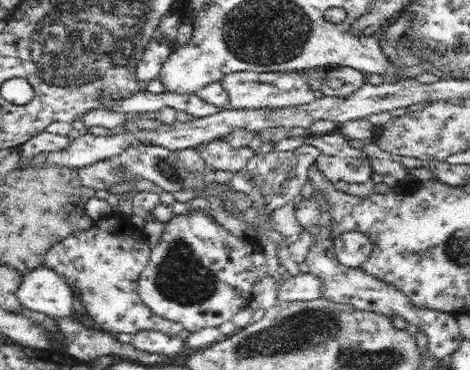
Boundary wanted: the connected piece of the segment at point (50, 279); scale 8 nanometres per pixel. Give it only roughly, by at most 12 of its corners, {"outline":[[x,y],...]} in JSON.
{"outline":[[43,265],[16,291],[22,307],[56,319],[71,316],[73,294]]}

